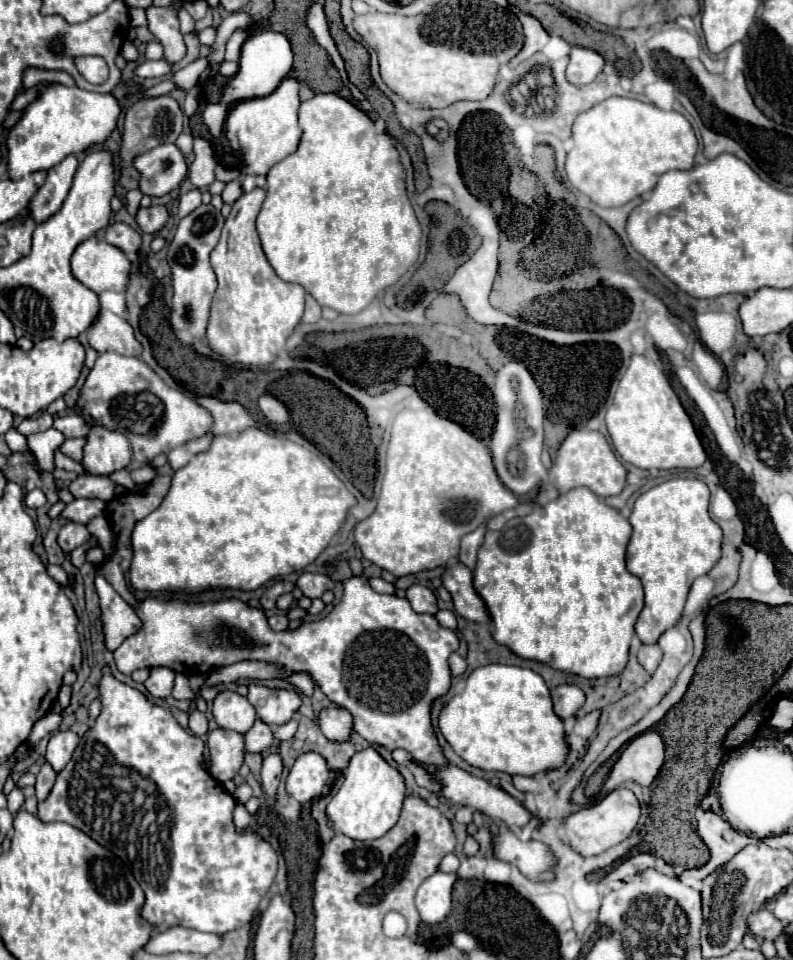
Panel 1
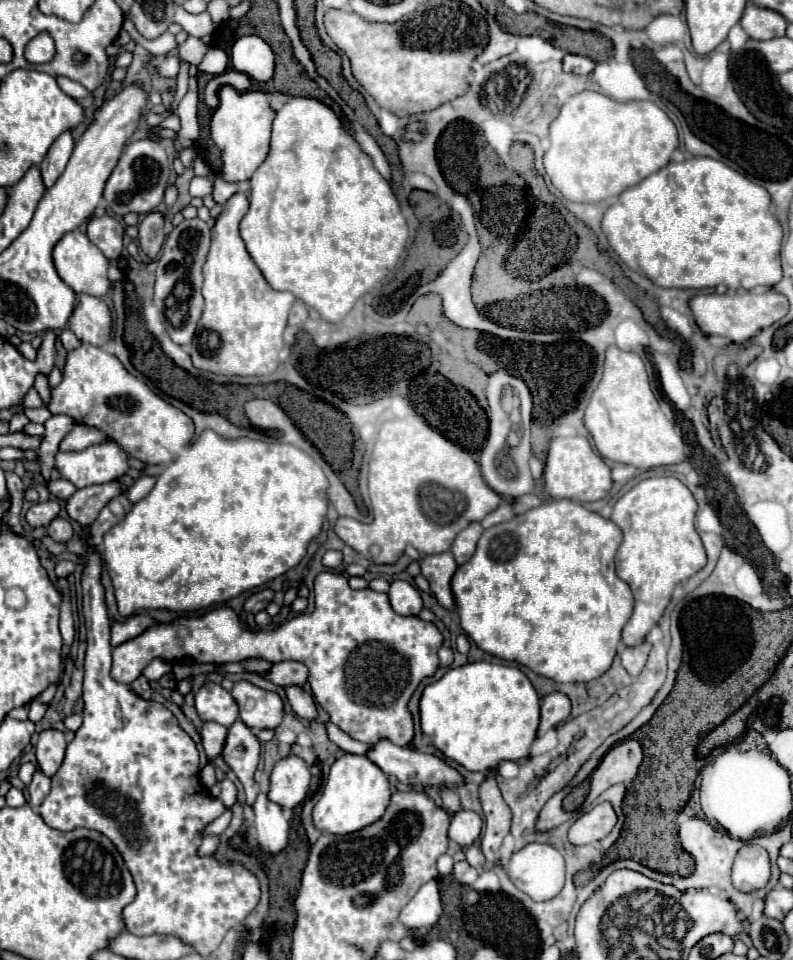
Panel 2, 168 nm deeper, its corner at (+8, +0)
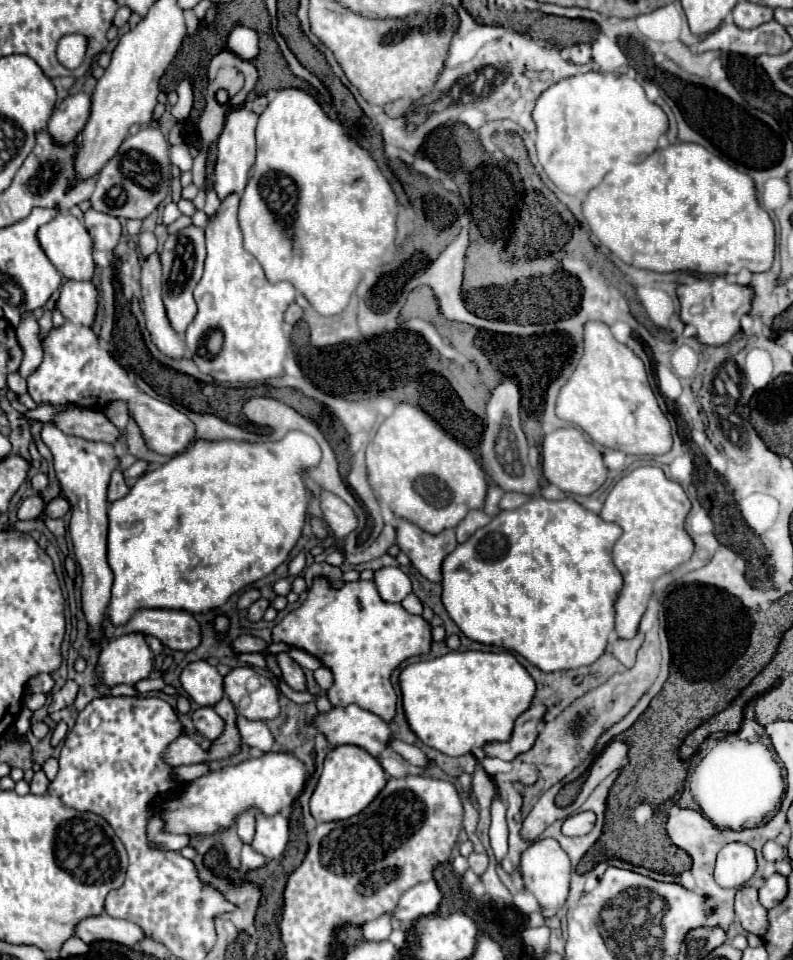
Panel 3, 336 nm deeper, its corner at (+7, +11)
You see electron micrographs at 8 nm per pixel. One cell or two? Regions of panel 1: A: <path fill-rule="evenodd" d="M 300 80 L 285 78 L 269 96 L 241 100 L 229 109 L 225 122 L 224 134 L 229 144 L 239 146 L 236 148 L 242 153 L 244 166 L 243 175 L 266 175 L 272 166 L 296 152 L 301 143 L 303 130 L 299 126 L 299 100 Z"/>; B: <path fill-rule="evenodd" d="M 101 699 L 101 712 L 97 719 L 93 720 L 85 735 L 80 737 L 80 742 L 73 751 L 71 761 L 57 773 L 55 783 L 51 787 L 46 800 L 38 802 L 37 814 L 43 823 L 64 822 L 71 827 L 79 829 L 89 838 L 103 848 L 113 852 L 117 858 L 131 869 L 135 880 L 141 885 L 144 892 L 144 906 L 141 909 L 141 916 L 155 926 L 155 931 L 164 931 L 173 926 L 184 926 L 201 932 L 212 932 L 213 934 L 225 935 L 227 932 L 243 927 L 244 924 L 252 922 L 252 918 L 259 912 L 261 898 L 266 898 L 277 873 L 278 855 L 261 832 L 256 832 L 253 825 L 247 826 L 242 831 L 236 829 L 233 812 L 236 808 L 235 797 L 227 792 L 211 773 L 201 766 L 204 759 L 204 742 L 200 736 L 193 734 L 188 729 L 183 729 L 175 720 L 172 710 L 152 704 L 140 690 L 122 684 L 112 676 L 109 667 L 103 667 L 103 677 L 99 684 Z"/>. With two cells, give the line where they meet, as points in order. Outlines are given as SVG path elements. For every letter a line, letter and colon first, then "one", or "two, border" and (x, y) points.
A: one
B: one

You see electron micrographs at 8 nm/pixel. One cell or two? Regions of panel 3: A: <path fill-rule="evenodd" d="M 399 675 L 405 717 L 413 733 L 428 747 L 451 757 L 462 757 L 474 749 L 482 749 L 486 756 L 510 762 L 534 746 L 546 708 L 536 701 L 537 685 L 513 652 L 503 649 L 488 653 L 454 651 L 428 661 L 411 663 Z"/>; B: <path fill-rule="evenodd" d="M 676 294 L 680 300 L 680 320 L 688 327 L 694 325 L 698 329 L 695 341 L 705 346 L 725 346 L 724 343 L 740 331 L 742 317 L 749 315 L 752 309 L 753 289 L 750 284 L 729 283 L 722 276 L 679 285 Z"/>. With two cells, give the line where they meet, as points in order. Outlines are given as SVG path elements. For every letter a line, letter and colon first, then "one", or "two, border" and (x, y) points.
A: two, border (535, 701), (514, 721), (511, 735), (507, 741), (490, 741), (484, 749)
B: one

